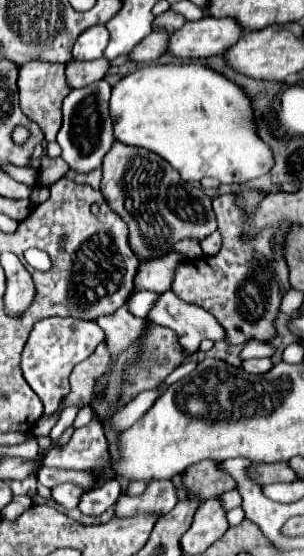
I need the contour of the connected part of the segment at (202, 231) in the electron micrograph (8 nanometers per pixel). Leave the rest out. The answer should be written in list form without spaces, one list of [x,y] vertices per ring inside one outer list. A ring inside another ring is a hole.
[[[114,142],[102,162],[102,194],[110,208],[118,212],[130,228],[130,248],[140,262],[166,256],[172,244],[182,238],[204,240],[216,230],[216,216],[212,200],[192,184],[184,182],[180,174],[158,154]]]

